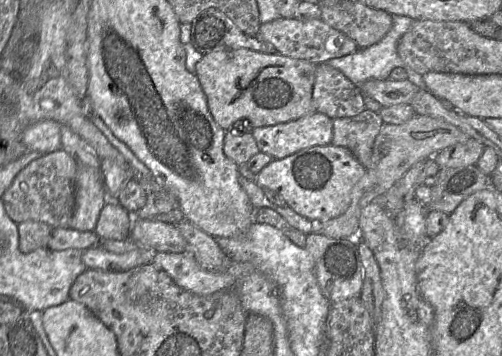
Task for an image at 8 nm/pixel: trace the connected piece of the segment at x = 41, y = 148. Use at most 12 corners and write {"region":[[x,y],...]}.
{"region":[[40,120],[26,127],[27,152],[62,148],[61,124]]}

